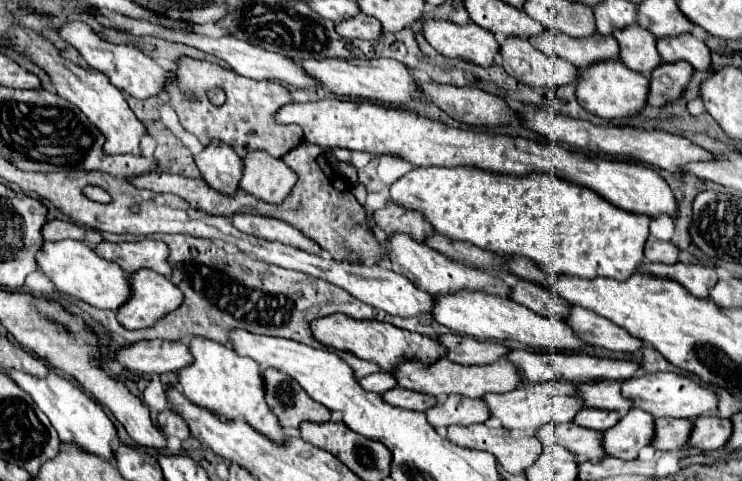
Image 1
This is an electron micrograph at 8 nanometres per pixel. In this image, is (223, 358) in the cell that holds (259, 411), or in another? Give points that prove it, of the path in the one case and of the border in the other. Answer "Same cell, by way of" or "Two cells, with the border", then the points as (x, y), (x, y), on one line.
Same cell, by way of (256, 415)

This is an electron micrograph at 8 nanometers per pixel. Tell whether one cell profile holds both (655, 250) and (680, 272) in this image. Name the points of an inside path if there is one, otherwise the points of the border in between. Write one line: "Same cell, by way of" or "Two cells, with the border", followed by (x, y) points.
Two cells, with the border (645, 261), (651, 263), (664, 263), (670, 265), (676, 262), (680, 262), (682, 260)

